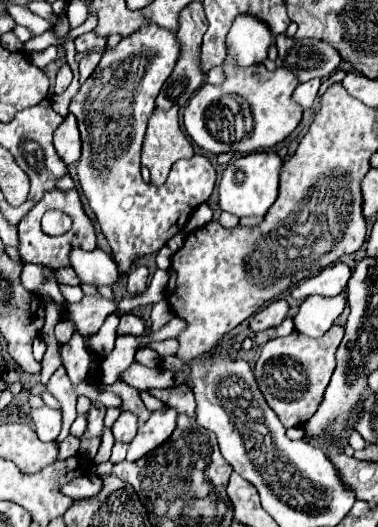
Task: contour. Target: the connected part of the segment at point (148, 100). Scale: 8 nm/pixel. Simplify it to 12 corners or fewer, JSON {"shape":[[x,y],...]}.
{"shape":[[152,21],[106,49],[68,111],[82,193],[124,277],[208,201],[194,155],[140,175],[180,55]]}

